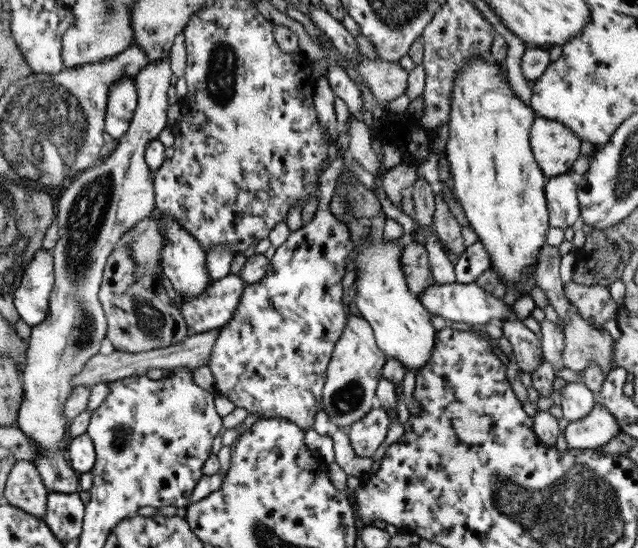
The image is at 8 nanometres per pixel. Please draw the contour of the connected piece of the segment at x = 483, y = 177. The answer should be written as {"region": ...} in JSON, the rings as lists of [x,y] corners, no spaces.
{"region":[[[478,60],[468,62],[465,70],[454,80],[445,154],[455,196],[464,209],[471,229],[478,236],[477,240],[488,252],[491,268],[506,282],[506,288],[516,290],[519,297],[531,296],[535,278],[530,268],[538,262],[542,246],[547,244],[548,228],[551,227],[544,190],[547,177],[534,158],[528,136],[530,125],[537,115],[530,104],[512,92],[510,80],[501,75],[499,65],[498,62]]]}

